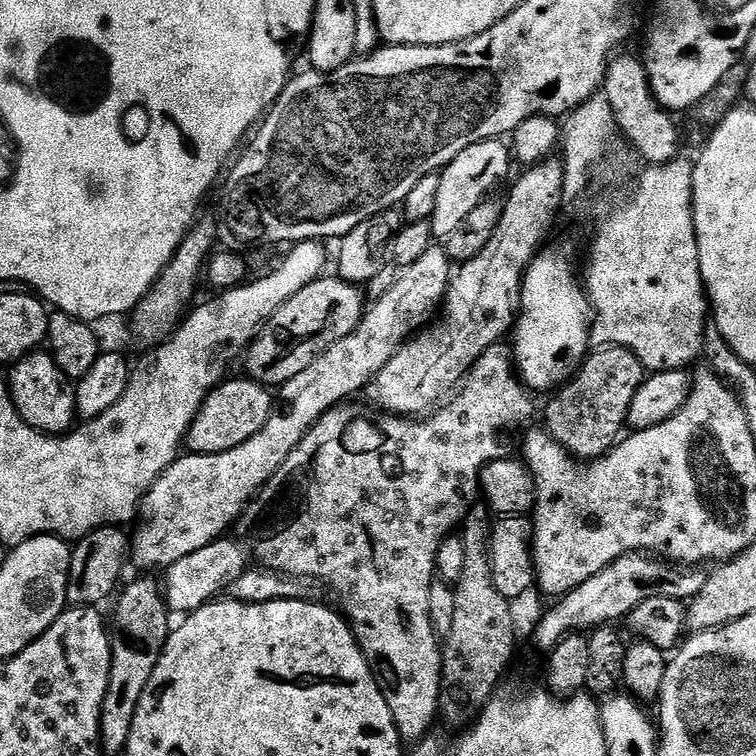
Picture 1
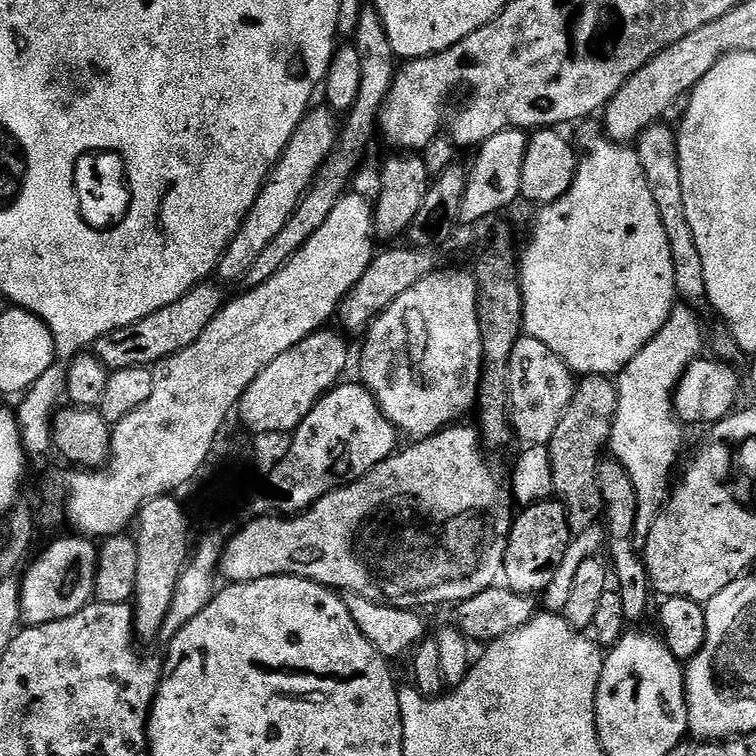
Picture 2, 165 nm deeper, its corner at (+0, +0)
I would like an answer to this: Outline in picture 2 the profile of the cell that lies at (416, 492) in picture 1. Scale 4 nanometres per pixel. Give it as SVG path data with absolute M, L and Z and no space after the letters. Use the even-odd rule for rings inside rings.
M521 334L514 342L509 356L508 366L508 410L512 421L512 430L517 441L524 440L525 445L542 444L547 446L562 422L562 414L570 406L576 393L578 380L572 371L550 350L550 346Z

